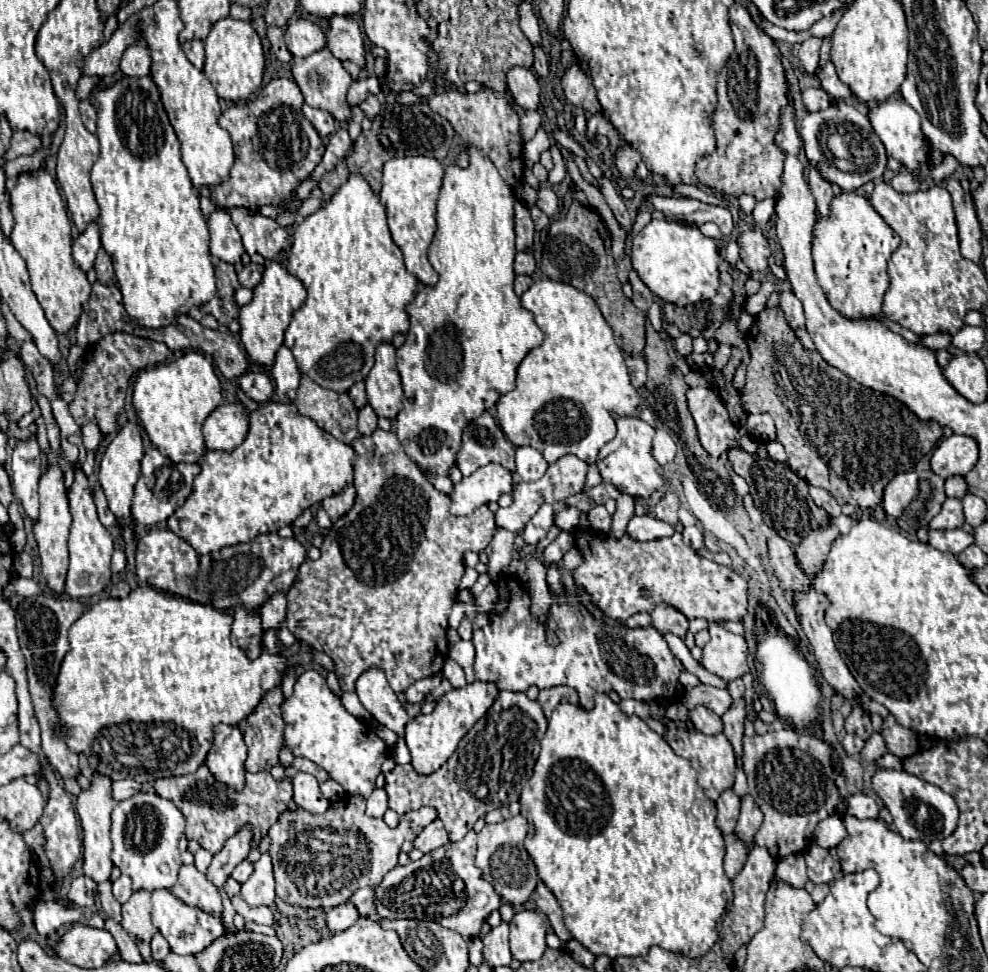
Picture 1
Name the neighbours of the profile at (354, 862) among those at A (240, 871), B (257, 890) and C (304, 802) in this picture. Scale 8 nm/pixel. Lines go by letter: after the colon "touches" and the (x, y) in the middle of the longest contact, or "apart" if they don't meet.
A: apart
B: touches (273, 873)
C: touches (311, 812)

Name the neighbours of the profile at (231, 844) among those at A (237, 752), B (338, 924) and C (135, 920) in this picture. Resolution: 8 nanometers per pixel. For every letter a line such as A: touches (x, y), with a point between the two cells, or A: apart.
A: apart
B: apart
C: apart

